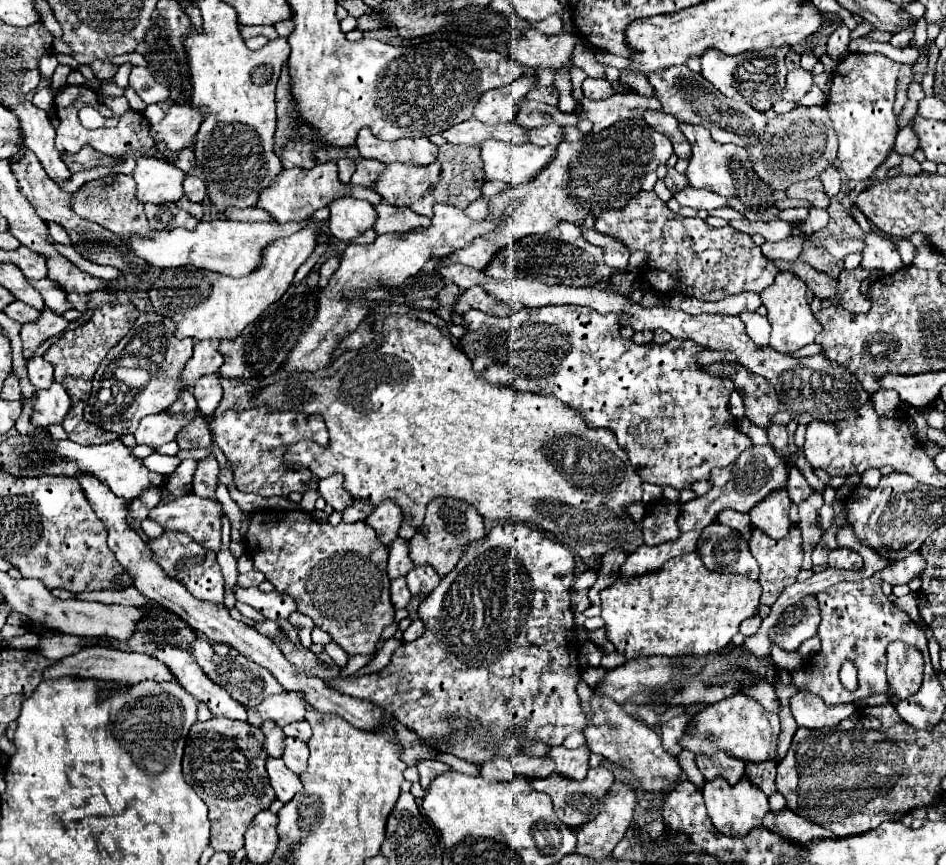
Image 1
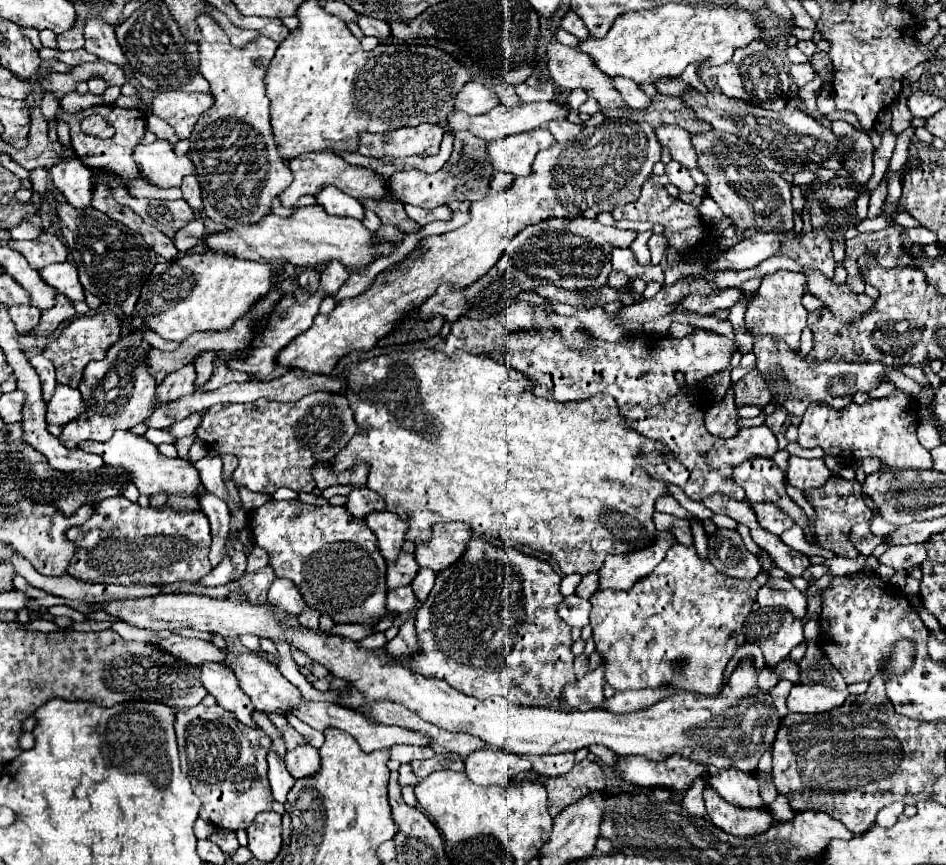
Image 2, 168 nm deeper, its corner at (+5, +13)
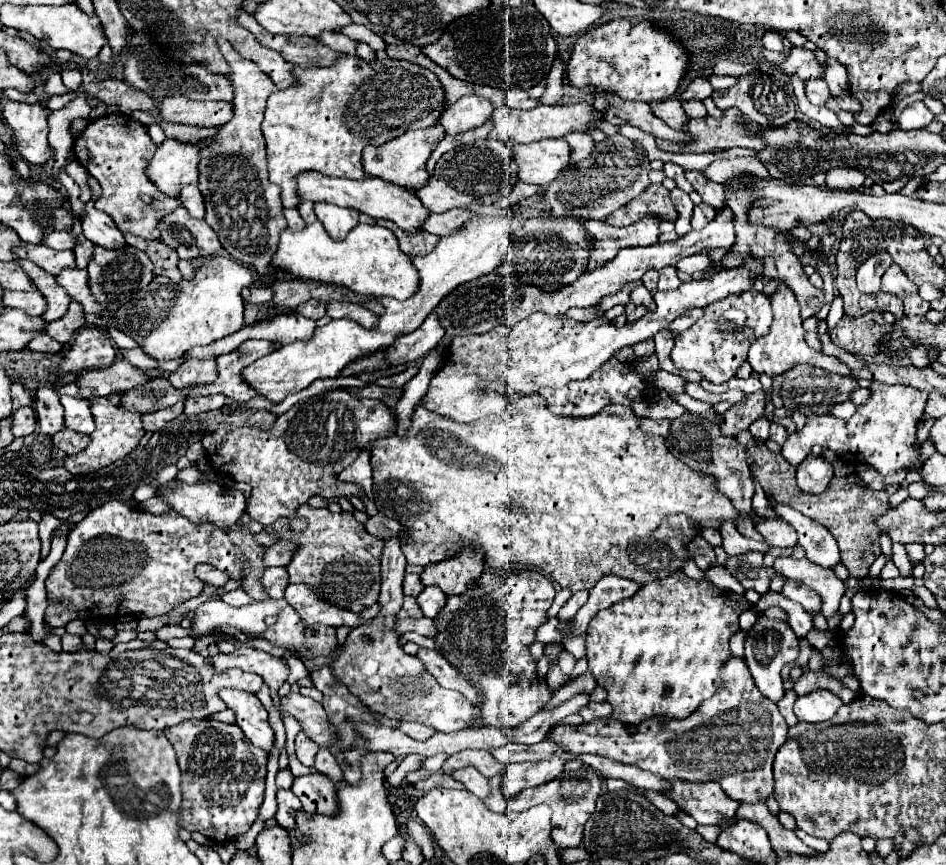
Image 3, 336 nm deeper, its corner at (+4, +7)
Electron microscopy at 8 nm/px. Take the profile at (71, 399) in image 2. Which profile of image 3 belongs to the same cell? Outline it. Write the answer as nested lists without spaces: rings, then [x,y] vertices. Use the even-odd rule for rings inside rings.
[[[61,396],[61,404],[65,408],[65,426],[73,428],[81,434],[91,434],[95,430],[93,414],[89,410],[89,402],[73,396]]]

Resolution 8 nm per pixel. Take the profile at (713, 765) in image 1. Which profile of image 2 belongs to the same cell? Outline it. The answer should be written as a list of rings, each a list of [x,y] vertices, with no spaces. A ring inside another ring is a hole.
[[[708,768],[708,782],[720,796],[738,806],[766,806],[758,794],[758,782],[752,774],[738,768]]]

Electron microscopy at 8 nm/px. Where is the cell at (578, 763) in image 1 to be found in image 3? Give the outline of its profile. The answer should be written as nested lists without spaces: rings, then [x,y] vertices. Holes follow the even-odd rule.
[[[561,758],[509,764],[507,774],[503,776],[501,792],[509,800],[509,798],[515,798],[517,794],[521,794],[525,788],[547,784],[563,772],[563,764],[565,762]]]

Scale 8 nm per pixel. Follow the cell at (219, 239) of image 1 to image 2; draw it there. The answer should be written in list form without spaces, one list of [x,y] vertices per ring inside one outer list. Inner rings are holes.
[[[322,206],[294,208],[294,212],[286,218],[266,214],[258,224],[238,224],[232,230],[214,232],[200,240],[210,252],[238,256],[242,260],[252,260],[262,264],[278,264],[284,260],[300,268],[322,268],[328,262],[338,260],[348,270],[356,270],[356,272],[364,270],[378,256],[386,256],[390,252],[388,246],[384,246],[382,250],[372,246],[372,232],[366,230],[360,220],[330,216]]]

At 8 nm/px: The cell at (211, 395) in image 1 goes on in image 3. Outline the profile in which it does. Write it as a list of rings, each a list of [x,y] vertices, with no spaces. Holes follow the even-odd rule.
[[[185,360],[175,374],[169,376],[169,382],[175,388],[189,388],[197,384],[209,384],[217,378],[213,360]]]

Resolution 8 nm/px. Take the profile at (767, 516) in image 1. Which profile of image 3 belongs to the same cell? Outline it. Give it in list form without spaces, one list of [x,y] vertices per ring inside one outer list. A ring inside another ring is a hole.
[[[767,518],[767,520],[757,524],[757,532],[763,536],[763,540],[769,546],[793,548],[797,544],[797,532],[785,520],[771,520],[771,518]]]

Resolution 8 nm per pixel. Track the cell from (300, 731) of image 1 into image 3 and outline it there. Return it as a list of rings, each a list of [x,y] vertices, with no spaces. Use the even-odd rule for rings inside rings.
[[[321,748],[317,752],[317,758],[315,758],[315,766],[313,768],[317,772],[325,774],[327,778],[333,778],[333,782],[341,782],[343,780],[343,772],[341,772],[337,760],[333,758],[333,754],[327,748]]]

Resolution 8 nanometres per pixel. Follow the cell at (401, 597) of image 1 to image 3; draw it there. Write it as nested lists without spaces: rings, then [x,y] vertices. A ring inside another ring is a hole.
[[[405,596],[405,602],[403,602],[403,608],[399,610],[397,618],[421,618],[421,608],[417,606],[417,600],[411,598],[411,596]]]

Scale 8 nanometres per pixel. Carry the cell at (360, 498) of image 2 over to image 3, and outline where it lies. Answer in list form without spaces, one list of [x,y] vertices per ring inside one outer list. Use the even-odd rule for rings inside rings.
[[[383,514],[371,516],[371,518],[367,520],[365,528],[367,528],[369,534],[373,534],[373,536],[377,536],[377,538],[381,538],[381,540],[389,540],[389,538],[393,538],[393,536],[395,536],[395,538],[401,538],[401,532],[405,532],[403,526],[401,526],[397,520],[391,520],[391,518],[383,516]]]

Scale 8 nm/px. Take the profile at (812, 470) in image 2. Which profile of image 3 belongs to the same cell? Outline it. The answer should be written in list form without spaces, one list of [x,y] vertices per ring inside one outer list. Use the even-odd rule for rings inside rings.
[[[809,454],[801,466],[797,466],[797,486],[807,494],[821,494],[833,478],[833,466],[823,458]]]

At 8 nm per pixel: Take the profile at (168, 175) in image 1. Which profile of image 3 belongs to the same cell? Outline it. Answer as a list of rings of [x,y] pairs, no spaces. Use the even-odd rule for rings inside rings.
[[[167,138],[155,152],[147,166],[147,176],[155,186],[167,196],[179,196],[181,188],[187,184],[197,184],[199,172],[199,150],[211,140],[201,140],[201,144],[179,142]]]

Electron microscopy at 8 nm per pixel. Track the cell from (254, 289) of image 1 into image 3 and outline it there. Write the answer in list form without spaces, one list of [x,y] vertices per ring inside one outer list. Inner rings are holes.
[[[211,256],[197,268],[193,280],[173,284],[169,278],[155,276],[145,290],[137,290],[129,304],[119,306],[115,314],[117,326],[123,334],[131,336],[149,358],[159,362],[181,358],[195,346],[207,346],[243,328],[245,302],[241,290],[251,286],[253,280],[253,274],[235,260]]]

